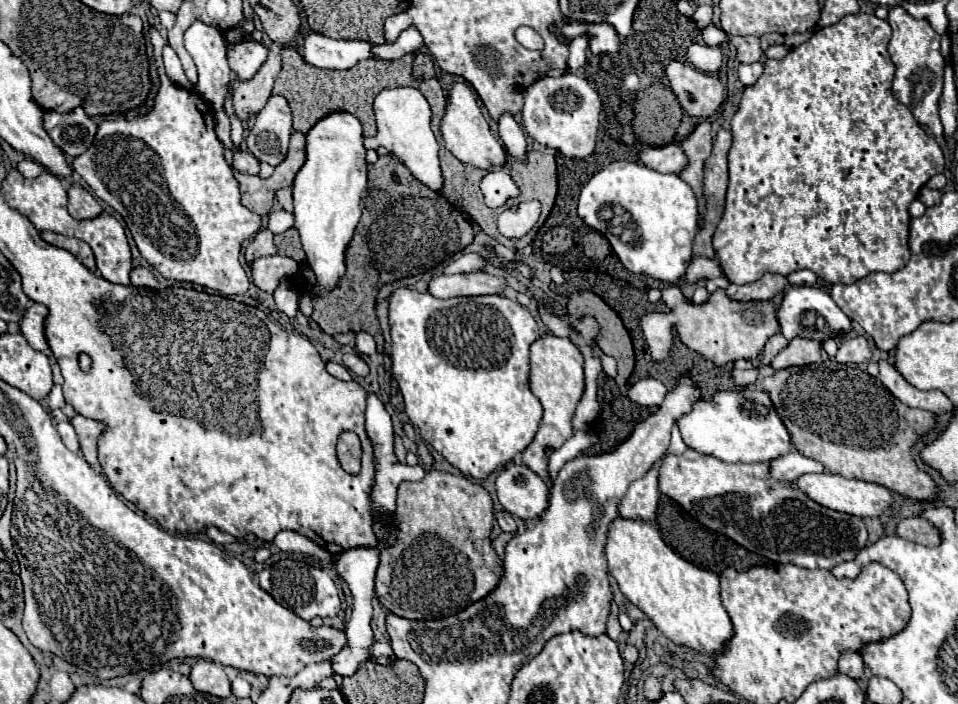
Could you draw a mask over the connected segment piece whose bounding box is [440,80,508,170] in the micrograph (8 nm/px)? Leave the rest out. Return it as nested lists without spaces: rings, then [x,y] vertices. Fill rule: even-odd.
[[[456,80],[456,82],[452,82],[450,90],[446,92],[446,108],[444,108],[444,116],[440,122],[440,132],[446,142],[446,148],[458,160],[484,168],[484,170],[490,170],[492,166],[508,166],[508,162],[504,160],[504,150],[490,134],[490,126],[476,104],[476,96],[474,96],[472,88],[466,82]]]

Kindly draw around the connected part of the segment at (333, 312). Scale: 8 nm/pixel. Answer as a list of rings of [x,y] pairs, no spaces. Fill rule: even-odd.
[[[382,154],[368,166],[368,190],[362,204],[364,218],[354,230],[350,248],[346,250],[346,274],[334,290],[320,288],[314,272],[306,264],[296,228],[276,234],[274,242],[278,246],[278,254],[298,262],[300,268],[294,276],[294,286],[296,290],[310,294],[314,304],[312,320],[316,324],[330,336],[344,334],[346,330],[364,330],[376,340],[378,352],[384,352],[384,338],[376,316],[378,290],[388,282],[422,274],[452,258],[456,254],[456,242],[458,252],[462,252],[468,244],[472,244],[474,228],[446,198],[438,192],[430,192],[424,184],[418,184],[410,170],[392,154]],[[394,174],[398,174],[398,180],[392,178]]]

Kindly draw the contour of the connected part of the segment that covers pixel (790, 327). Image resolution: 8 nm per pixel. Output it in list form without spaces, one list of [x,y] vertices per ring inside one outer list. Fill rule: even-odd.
[[[788,286],[784,290],[784,298],[778,308],[778,322],[780,322],[780,332],[788,340],[802,336],[802,338],[816,338],[824,342],[828,338],[834,338],[850,330],[850,318],[832,302],[828,292],[816,286]],[[800,320],[802,320],[802,328],[800,328]]]

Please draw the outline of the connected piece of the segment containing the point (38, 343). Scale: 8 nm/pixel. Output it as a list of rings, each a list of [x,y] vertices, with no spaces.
[[[32,304],[22,322],[20,322],[20,332],[24,334],[24,338],[28,340],[28,344],[34,348],[34,350],[40,350],[44,352],[46,356],[50,354],[50,346],[48,346],[48,340],[46,340],[46,330],[44,330],[44,324],[46,324],[46,316],[50,314],[50,310],[42,304]]]

